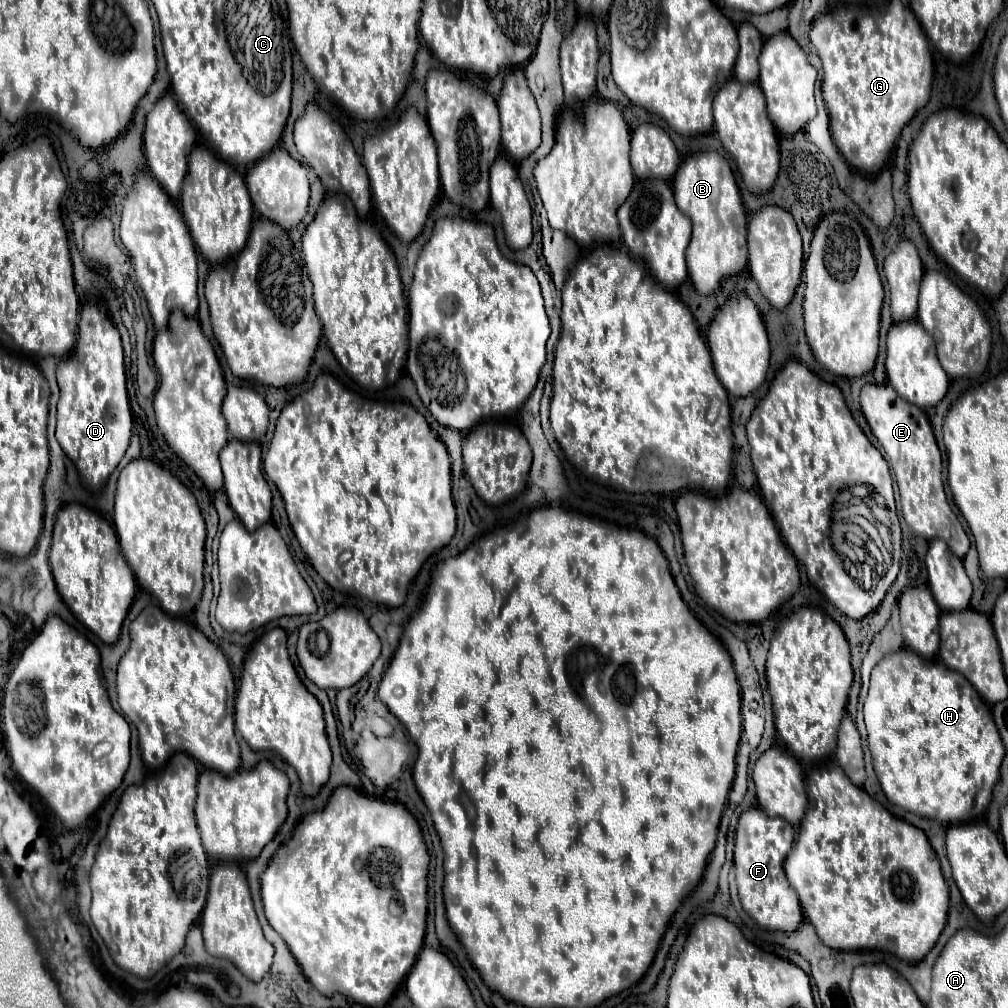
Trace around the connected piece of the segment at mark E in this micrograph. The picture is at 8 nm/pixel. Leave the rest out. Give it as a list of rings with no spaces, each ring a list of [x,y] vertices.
[[[878,383],[862,387],[860,405],[874,437],[882,445],[896,475],[904,521],[918,537],[924,537],[928,541],[936,537],[944,539],[952,553],[962,559],[968,553],[970,539],[946,499],[942,483],[942,455],[926,413],[920,411],[920,407],[912,407],[912,403],[900,399],[900,395],[896,395],[890,385]]]

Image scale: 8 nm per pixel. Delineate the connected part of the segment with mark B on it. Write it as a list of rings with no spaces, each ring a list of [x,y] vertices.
[[[706,151],[686,159],[680,165],[680,169],[674,175],[672,187],[680,211],[694,225],[692,241],[686,251],[690,279],[696,291],[710,295],[716,291],[724,277],[742,271],[748,261],[746,233],[732,233],[734,229],[746,229],[746,211],[734,173],[722,155],[718,155],[716,151]]]

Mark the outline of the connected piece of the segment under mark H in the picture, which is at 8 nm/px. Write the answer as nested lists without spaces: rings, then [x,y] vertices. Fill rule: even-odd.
[[[902,647],[884,655],[872,669],[870,691],[864,703],[864,721],[874,771],[888,801],[906,811],[928,819],[938,819],[946,825],[976,821],[986,813],[994,785],[1000,779],[1004,745],[1000,743],[1000,733],[992,723],[988,705],[980,699],[968,679],[956,671],[950,671],[942,663],[926,663],[930,661]]]

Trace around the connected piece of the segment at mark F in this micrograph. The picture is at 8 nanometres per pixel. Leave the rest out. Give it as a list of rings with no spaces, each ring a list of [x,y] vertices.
[[[750,807],[738,819],[734,869],[738,895],[744,911],[766,931],[794,931],[802,921],[802,907],[796,891],[784,875],[784,859],[794,843],[794,827],[780,817],[768,817],[762,807]]]

